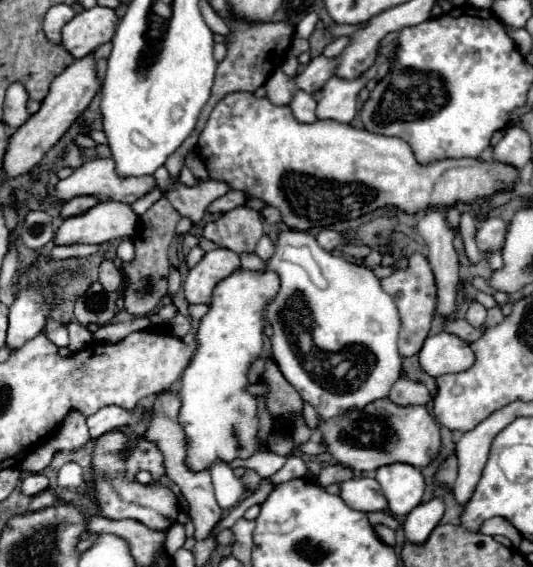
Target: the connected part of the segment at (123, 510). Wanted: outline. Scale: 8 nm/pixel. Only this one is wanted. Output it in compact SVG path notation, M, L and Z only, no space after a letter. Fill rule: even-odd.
M111 430L95 440L91 468L95 474L95 506L97 514L109 520L127 520L133 518L145 524L151 530L167 530L175 524L179 508L177 498L171 488L163 486L159 478L163 478L163 458L159 458L159 450L155 450L155 442L147 442L145 436L129 436L123 430ZM147 470L153 476L151 484L141 484L135 480L135 474Z

